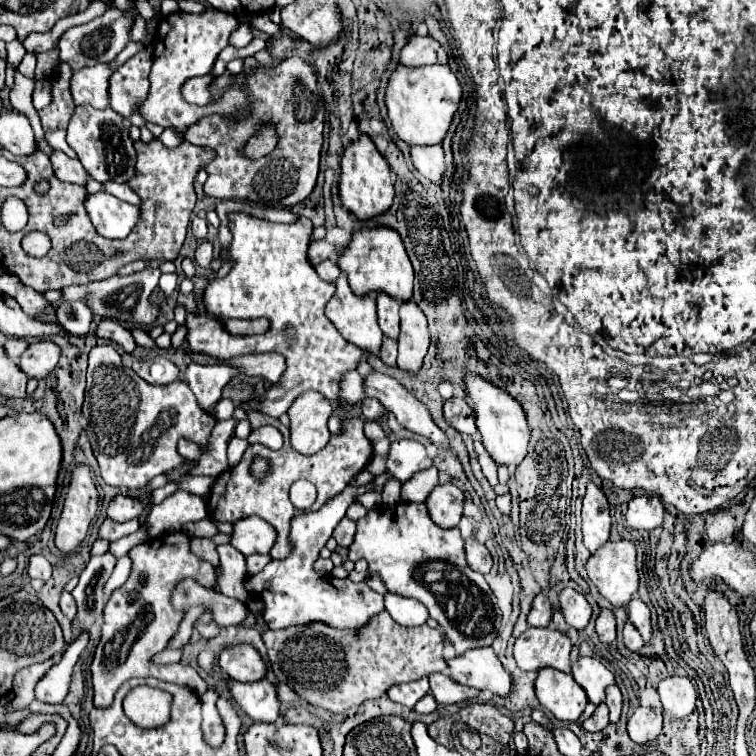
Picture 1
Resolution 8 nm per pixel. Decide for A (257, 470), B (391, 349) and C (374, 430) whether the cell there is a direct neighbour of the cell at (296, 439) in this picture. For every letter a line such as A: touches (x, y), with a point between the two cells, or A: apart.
A: apart
B: apart
C: apart

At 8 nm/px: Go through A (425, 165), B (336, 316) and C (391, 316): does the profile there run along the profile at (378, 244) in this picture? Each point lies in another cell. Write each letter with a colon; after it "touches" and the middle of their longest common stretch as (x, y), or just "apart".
A: apart
B: touches (353, 290)
C: touches (389, 295)

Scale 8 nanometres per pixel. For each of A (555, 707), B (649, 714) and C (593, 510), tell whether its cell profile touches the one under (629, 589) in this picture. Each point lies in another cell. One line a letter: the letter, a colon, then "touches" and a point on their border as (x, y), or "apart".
A: apart
B: apart
C: touches (600, 546)

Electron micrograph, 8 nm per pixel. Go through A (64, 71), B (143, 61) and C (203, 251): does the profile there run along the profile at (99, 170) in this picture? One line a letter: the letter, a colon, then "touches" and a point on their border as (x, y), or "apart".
A: touches (70, 116)
B: touches (118, 113)
C: apart

